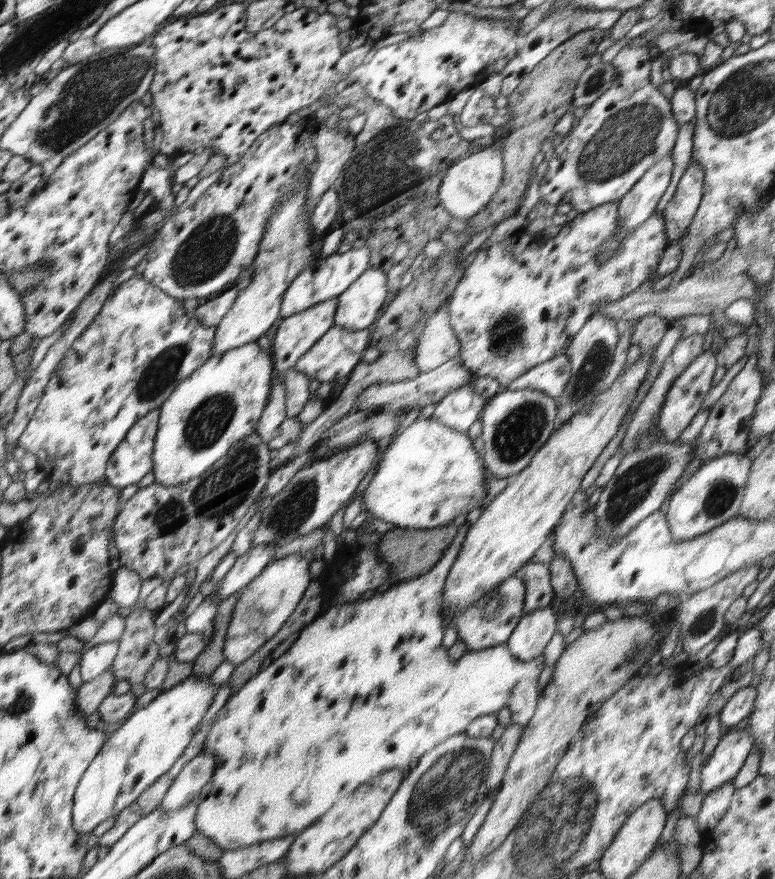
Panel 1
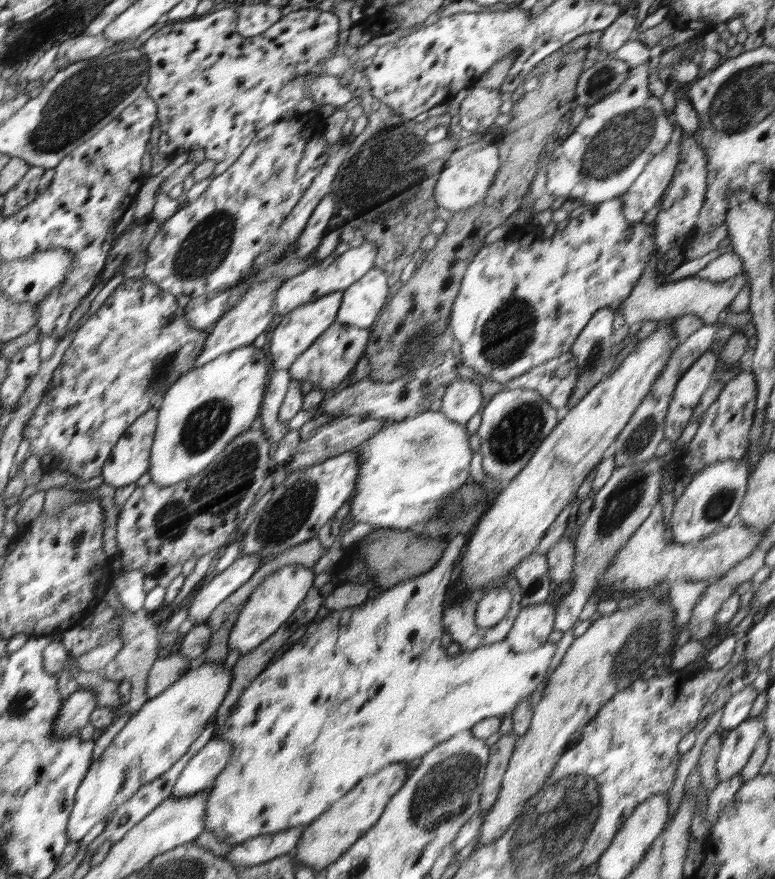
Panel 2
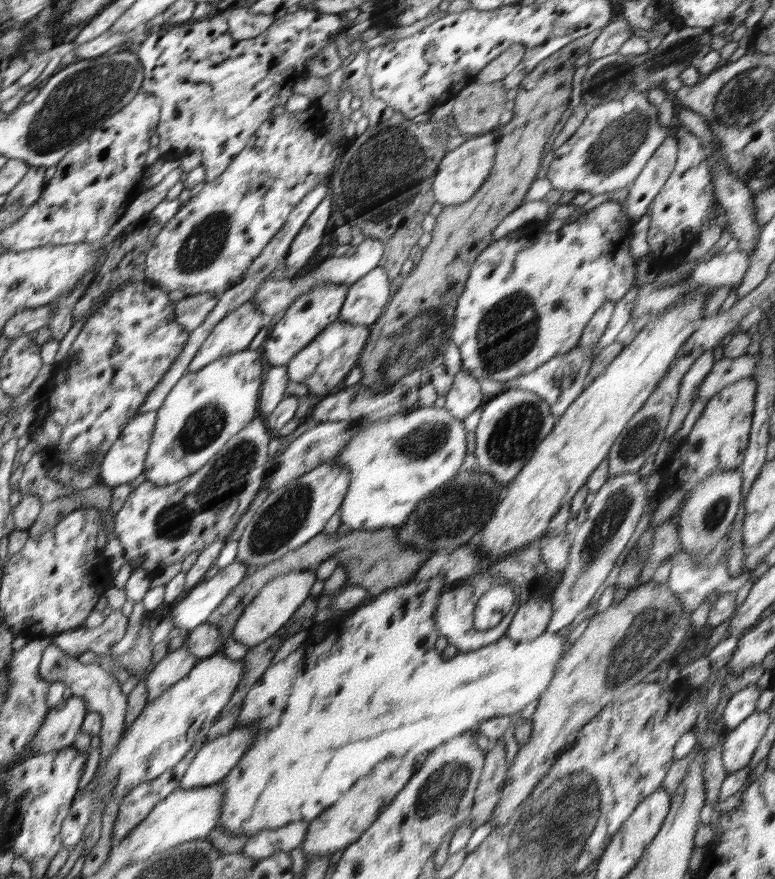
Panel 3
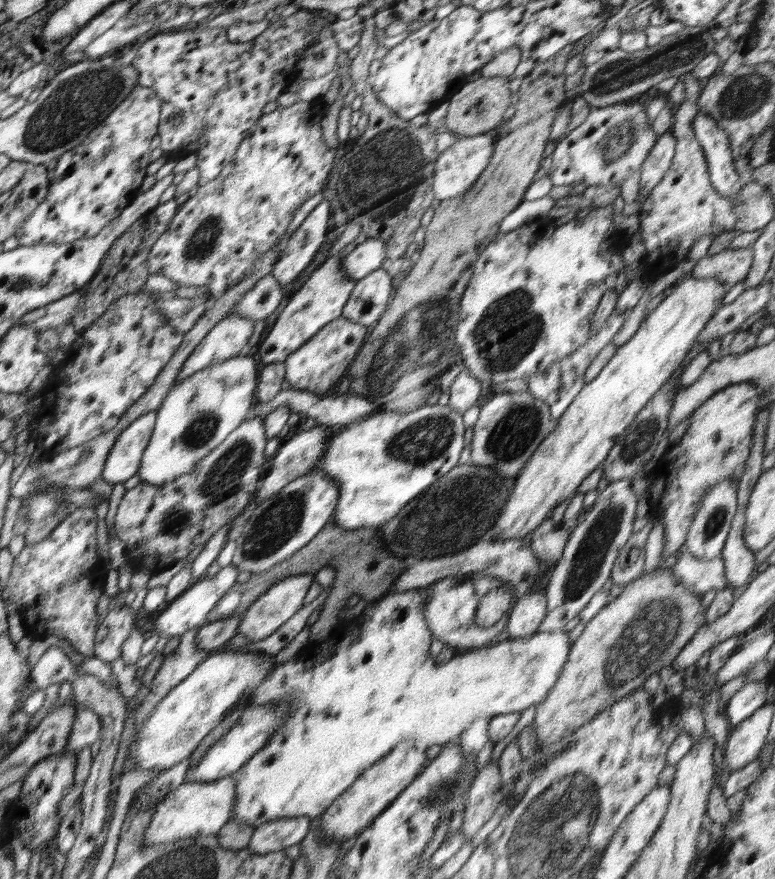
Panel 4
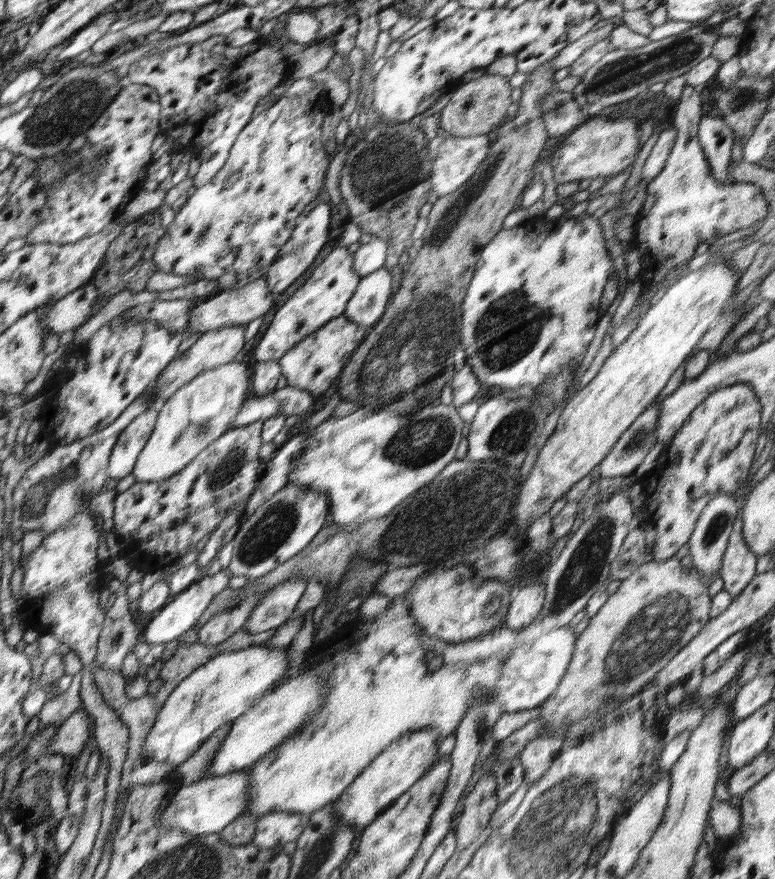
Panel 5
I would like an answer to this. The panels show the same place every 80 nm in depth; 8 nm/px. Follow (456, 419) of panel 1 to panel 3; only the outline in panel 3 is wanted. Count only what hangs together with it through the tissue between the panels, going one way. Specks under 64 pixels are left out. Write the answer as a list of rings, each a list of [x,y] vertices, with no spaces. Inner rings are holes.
[[[465,371],[455,375],[443,406],[455,419],[462,419],[474,412],[487,399],[480,391],[478,379]]]

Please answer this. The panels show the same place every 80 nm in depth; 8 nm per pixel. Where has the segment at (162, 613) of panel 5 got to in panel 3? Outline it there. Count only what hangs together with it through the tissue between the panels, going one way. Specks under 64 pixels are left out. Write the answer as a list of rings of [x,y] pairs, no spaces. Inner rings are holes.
[[[232,562],[210,580],[203,580],[192,588],[169,615],[174,628],[184,629],[186,632],[205,624],[212,612],[222,604],[232,590],[246,578],[250,565]]]

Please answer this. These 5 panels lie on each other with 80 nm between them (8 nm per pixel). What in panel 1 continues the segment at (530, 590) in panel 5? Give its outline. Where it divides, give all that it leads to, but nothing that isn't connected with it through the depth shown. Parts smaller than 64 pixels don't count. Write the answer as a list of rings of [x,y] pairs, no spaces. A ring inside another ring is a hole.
[[[550,606],[522,615],[507,642],[509,651],[517,659],[527,661],[536,658],[558,633],[558,619]]]

